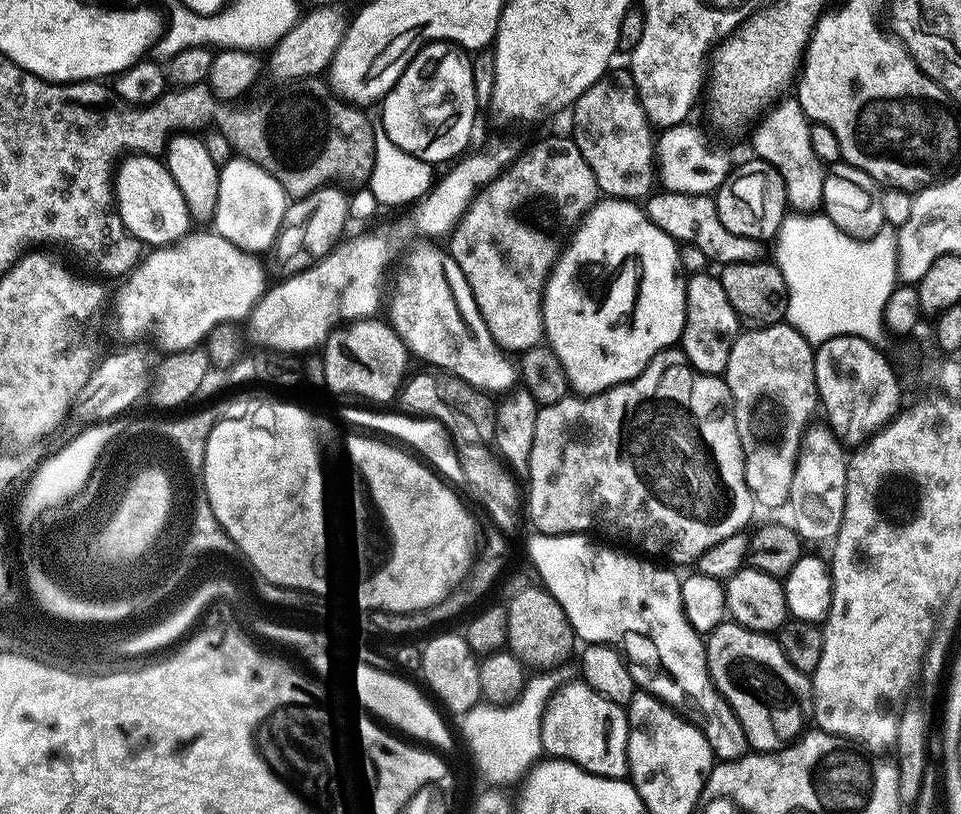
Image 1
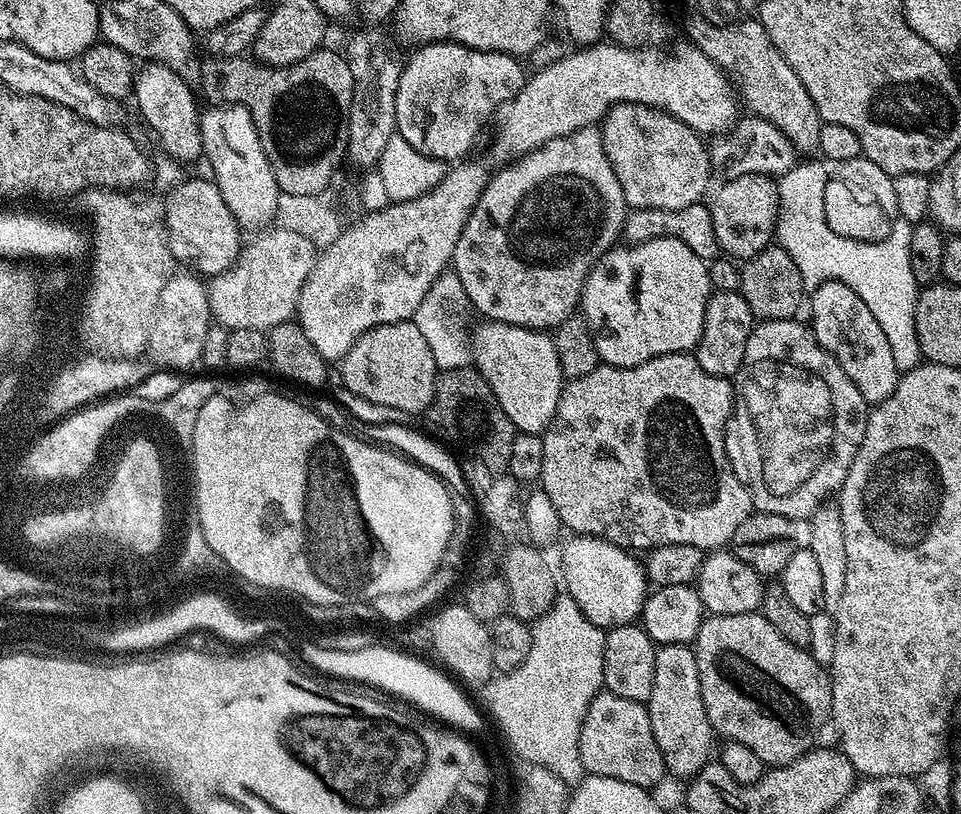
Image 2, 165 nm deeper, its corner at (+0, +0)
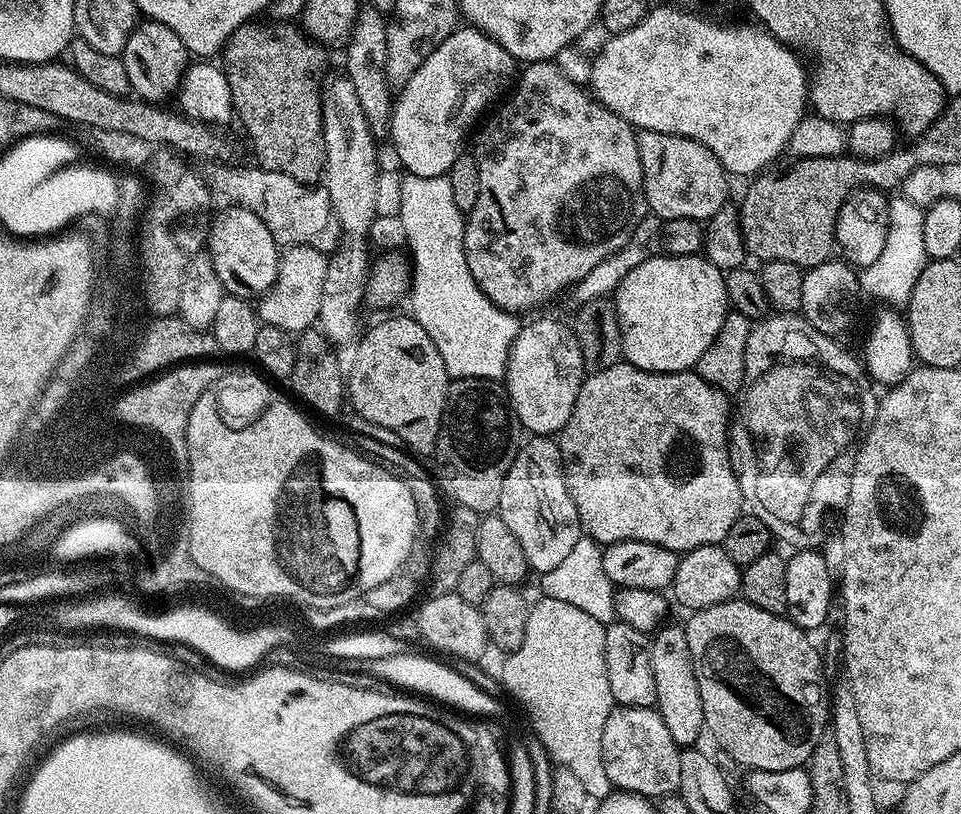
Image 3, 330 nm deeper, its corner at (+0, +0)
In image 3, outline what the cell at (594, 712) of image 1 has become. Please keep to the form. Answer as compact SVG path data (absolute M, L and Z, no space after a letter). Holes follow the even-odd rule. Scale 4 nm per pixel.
M616 706L610 718L606 718L606 730L602 730L602 758L613 789L634 792L645 798L679 793L681 751L681 745L670 738L670 730L666 730L666 722L662 722L655 707Z

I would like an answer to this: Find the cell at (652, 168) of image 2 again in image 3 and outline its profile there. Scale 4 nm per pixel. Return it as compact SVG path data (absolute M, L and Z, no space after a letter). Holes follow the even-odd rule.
M641 131L637 135L634 145L635 151L640 151L640 168L644 171L644 196L648 199L651 215L660 216L663 220L674 218L690 218L707 222L718 210L722 210L729 203L728 180L729 173L725 172L720 159L706 146L697 140L685 136L675 136L669 132Z

